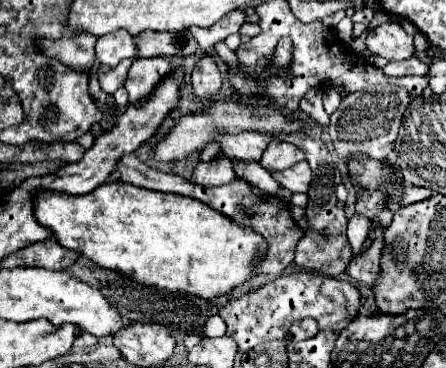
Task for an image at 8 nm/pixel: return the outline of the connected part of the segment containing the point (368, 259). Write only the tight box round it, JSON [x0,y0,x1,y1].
[347,229,383,285]

